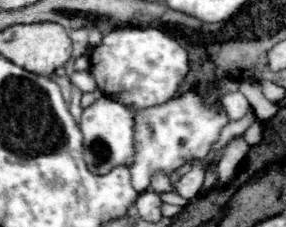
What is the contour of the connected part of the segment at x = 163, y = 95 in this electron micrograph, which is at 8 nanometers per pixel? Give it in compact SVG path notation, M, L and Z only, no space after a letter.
M118 28L102 36L102 44L90 52L90 72L104 96L122 102L128 108L150 108L174 98L180 82L188 72L188 52L158 28Z

